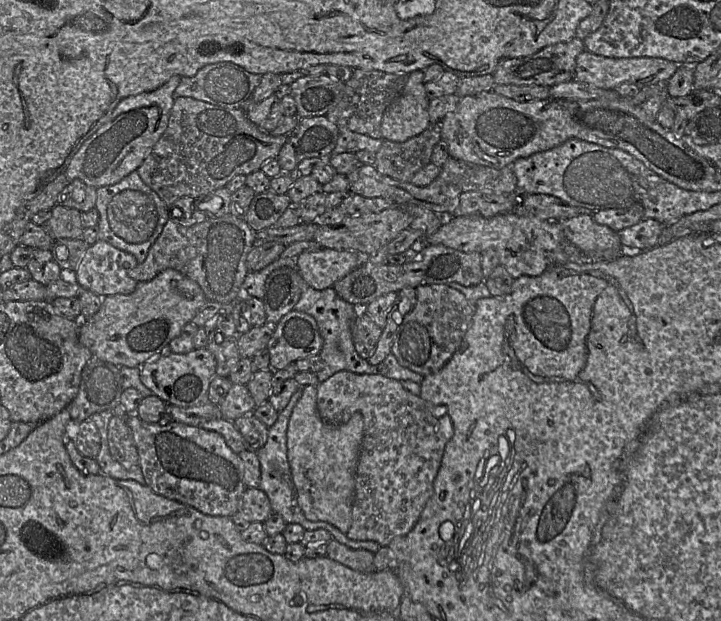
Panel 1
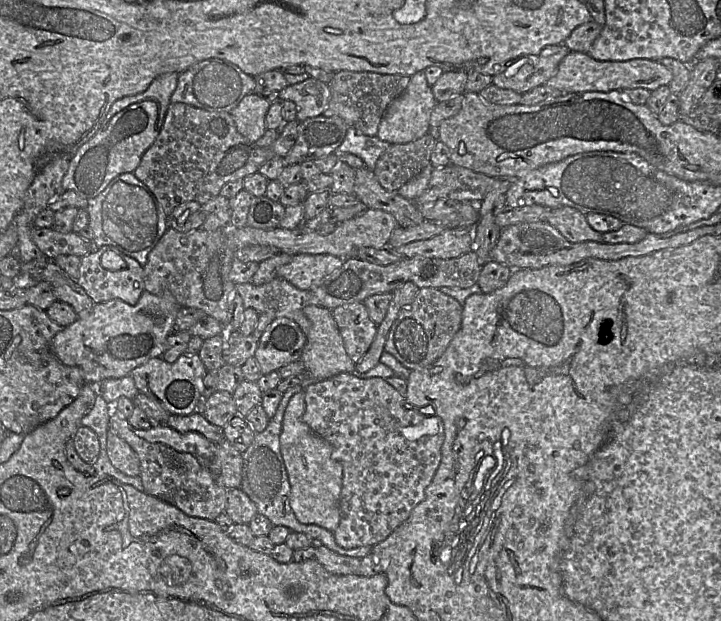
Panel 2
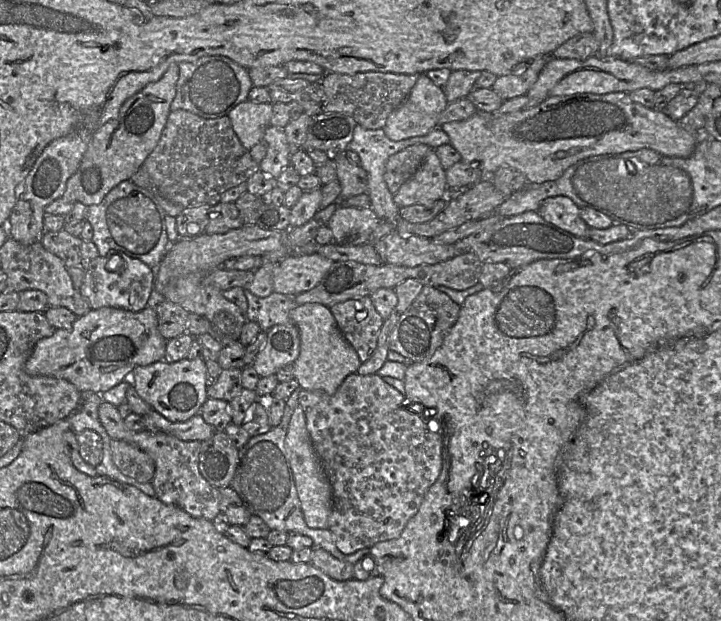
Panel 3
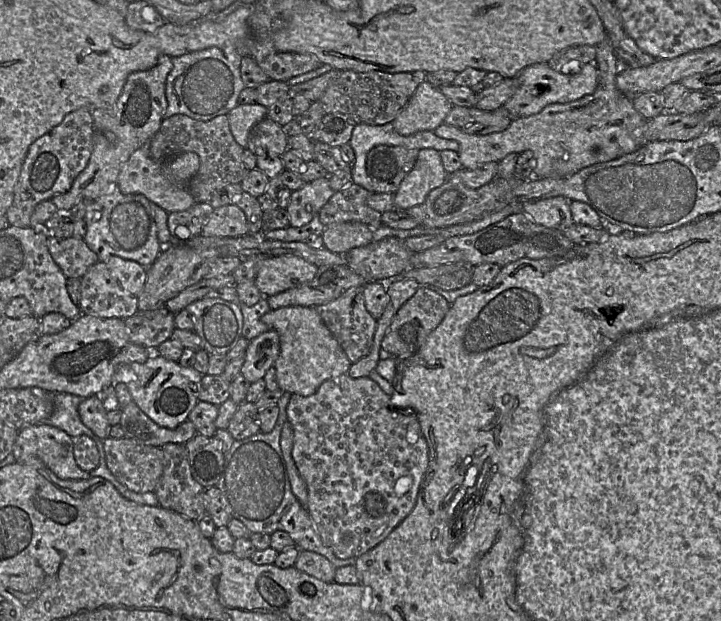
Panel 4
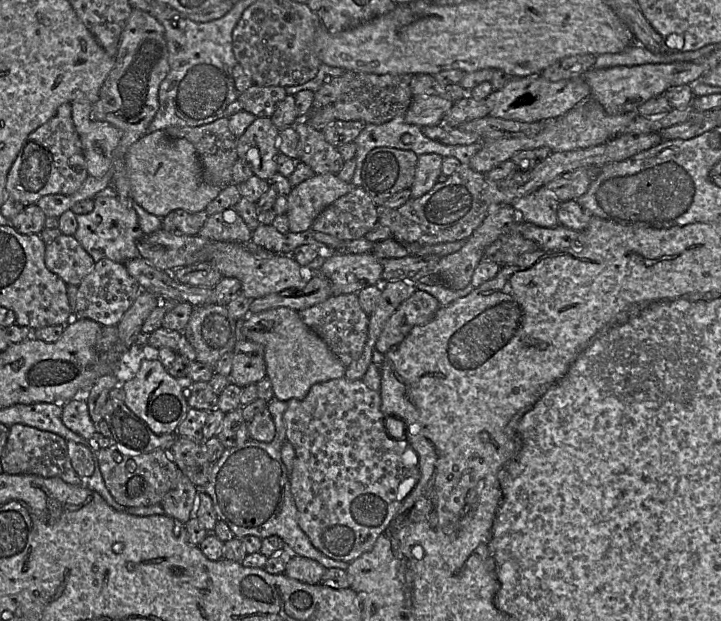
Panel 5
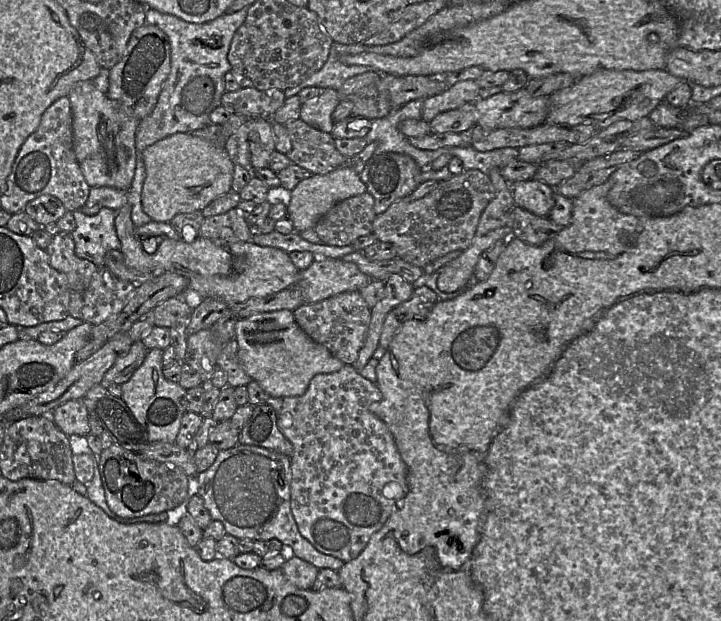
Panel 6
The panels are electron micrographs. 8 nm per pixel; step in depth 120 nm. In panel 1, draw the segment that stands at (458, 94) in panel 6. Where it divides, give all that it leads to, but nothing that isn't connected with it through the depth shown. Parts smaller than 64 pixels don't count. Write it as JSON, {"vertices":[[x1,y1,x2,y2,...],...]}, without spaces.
{"vertices":[[424,71,410,73,399,96,386,109,381,125,382,139,404,142,422,133,430,125]]}

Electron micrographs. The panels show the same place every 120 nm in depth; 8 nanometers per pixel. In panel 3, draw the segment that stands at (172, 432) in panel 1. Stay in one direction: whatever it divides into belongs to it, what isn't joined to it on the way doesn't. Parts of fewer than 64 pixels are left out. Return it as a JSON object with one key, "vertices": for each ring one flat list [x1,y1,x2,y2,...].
{"vertices":[[103,401,98,408,99,420,112,439,131,443,146,452,155,463,155,473,151,484,156,497,166,504,173,504,183,509,193,517,212,521,219,513,219,489,213,487,201,475,199,470,199,452,201,441,184,441,163,433,132,431,126,428,124,419,120,416,117,406]]}

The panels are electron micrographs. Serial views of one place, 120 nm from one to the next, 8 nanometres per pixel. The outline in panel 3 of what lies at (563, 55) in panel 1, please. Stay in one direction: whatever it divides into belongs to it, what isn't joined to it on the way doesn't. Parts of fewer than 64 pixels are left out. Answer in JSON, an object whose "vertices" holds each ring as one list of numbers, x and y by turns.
{"vertices":[[542,55,517,66,513,71,495,80,492,90,503,100,526,95,535,84,538,76,551,55]]}

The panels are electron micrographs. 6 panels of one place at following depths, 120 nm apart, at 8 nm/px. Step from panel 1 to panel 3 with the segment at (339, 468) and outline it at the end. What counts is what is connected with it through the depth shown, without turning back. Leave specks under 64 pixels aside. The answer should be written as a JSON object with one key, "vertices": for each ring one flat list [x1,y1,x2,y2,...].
{"vertices":[[299,405,295,407,289,422,285,447,307,526,316,529,328,529,328,520,333,507,332,488,321,460,313,447,306,428,305,414]]}

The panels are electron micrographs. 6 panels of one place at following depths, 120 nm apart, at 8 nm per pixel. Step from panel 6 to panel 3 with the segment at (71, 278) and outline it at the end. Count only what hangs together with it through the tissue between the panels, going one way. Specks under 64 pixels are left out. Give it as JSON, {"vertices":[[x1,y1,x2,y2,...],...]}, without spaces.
{"vertices":[[64,229,58,232,44,231,41,243,47,251,58,256,66,267,85,267,99,256,98,249,91,240,84,241,80,237,72,236]]}

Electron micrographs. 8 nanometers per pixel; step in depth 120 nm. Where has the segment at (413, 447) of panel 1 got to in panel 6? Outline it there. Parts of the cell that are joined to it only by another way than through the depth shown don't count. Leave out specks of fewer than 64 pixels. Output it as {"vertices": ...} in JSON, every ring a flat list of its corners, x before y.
{"vertices":[[344,364,338,371,315,375,304,394,284,397,282,408,277,413,277,427,282,435,291,443,293,454,290,459,290,509,298,531,317,551,333,556,344,563,356,558,366,547,371,536,380,530,394,512,397,502,408,491,407,467,396,447,392,434,386,424,370,411,370,405,382,399,381,392,375,383,362,377,352,365]]}

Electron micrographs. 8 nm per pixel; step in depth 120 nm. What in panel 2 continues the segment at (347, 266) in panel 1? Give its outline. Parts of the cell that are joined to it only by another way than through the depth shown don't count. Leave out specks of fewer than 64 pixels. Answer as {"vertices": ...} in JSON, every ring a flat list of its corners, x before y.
{"vertices":[[297,254,278,269,277,277,283,278,301,290,312,290,323,284,328,277,339,269,345,260,330,254]]}

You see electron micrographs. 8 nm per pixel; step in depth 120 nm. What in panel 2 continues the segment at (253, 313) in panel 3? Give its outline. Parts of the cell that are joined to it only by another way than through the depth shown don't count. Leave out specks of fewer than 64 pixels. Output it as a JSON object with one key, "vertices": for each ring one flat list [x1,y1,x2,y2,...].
{"vertices":[[276,277,263,285,254,285,252,282,238,284,236,291,241,295,245,308,253,308,259,314,274,309,276,318,285,317,293,320,307,335,310,322,303,309,316,304,310,290,298,289,287,280]]}

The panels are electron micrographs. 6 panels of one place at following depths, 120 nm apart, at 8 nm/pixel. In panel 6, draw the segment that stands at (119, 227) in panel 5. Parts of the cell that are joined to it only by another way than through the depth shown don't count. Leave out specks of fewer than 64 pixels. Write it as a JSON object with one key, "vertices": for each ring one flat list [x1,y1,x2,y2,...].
{"vertices":[[102,207,95,215,88,216,81,209,73,212,76,222,71,232,75,254,96,266,104,266,104,257,109,250,121,250,121,243,115,228,116,211]]}

